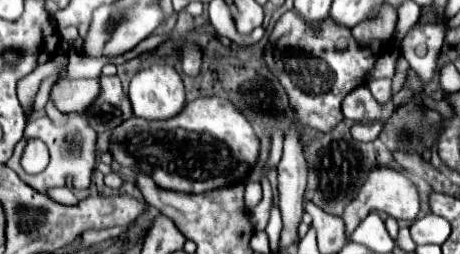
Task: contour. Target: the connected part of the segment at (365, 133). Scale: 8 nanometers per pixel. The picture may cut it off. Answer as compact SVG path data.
M381 121L370 125L356 124L351 128L351 135L359 142L373 142L381 133L383 124Z

